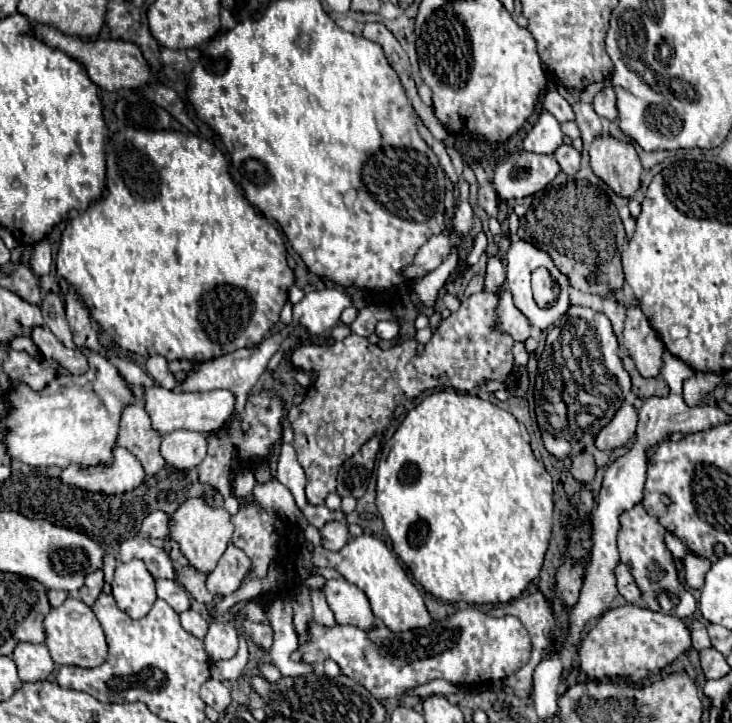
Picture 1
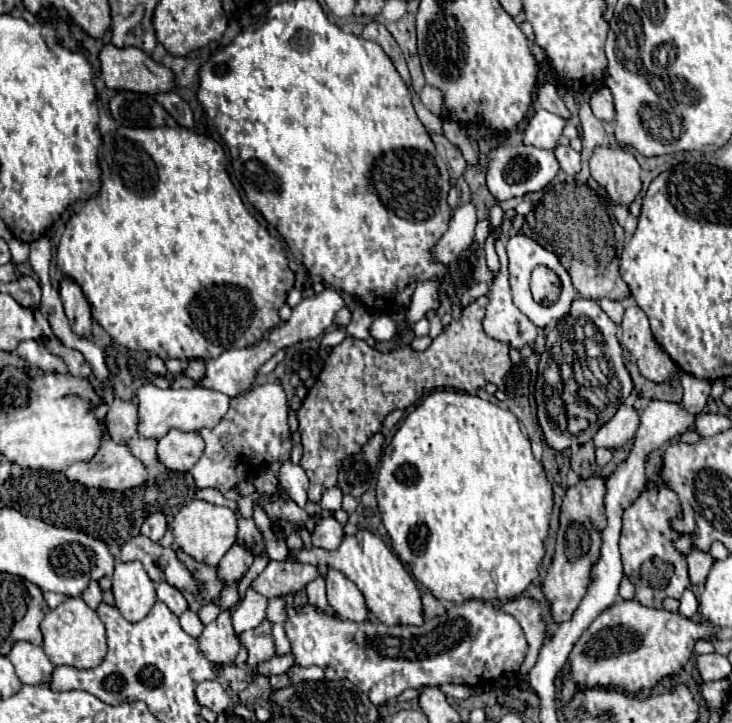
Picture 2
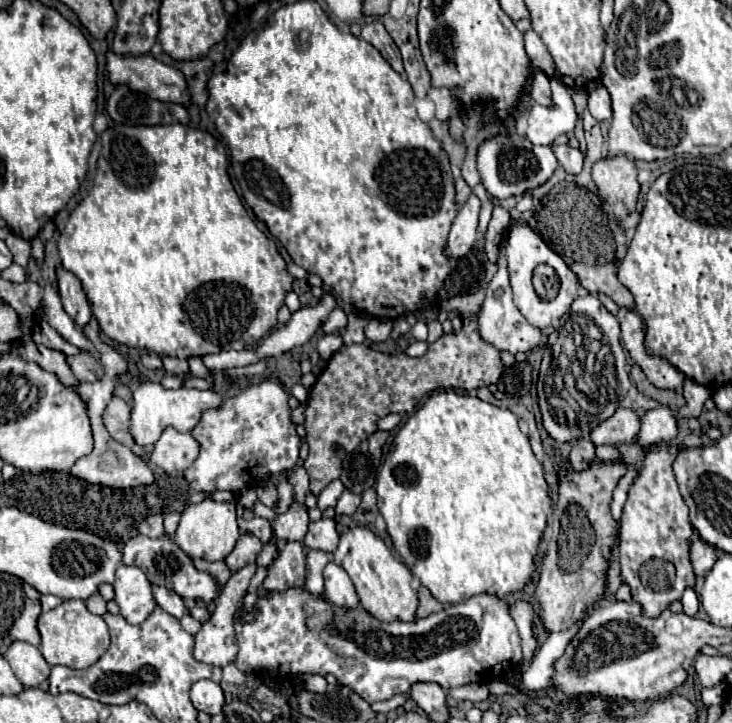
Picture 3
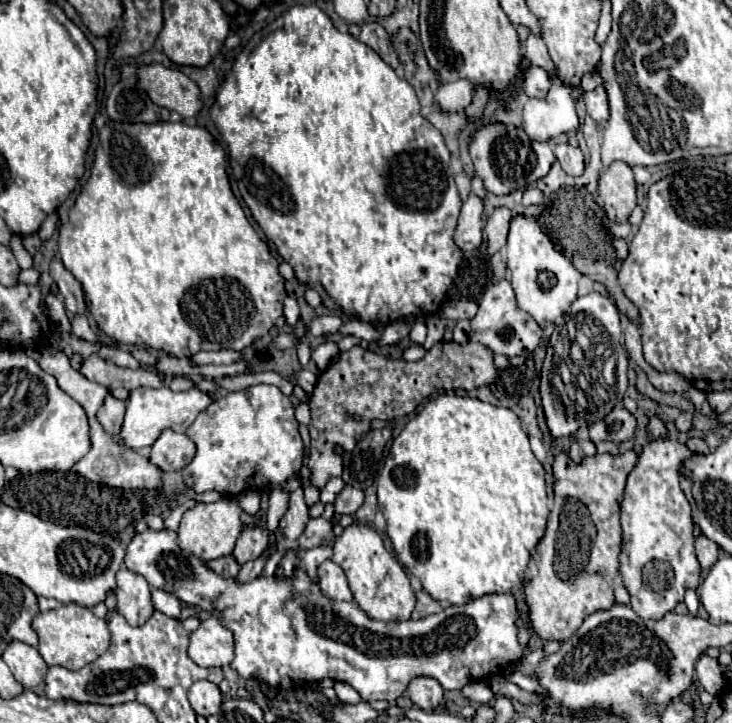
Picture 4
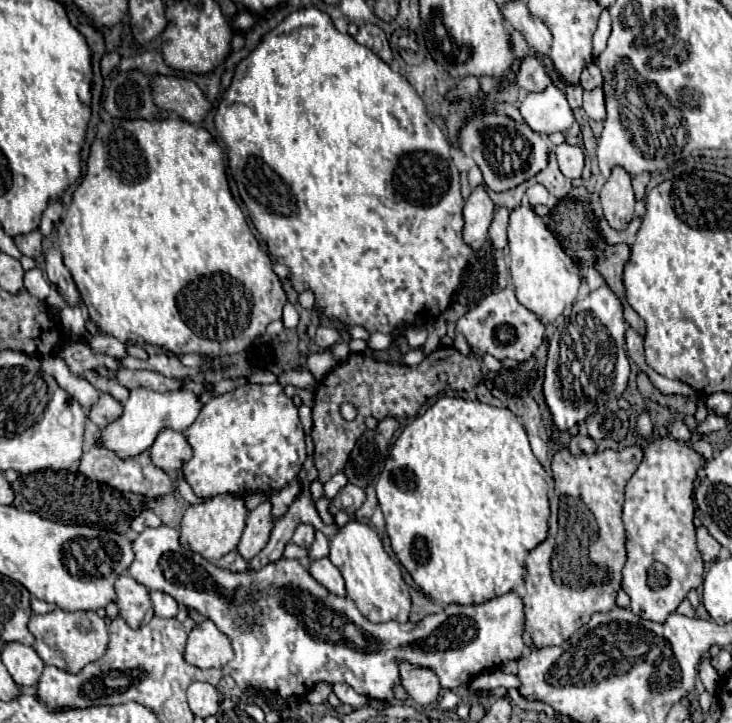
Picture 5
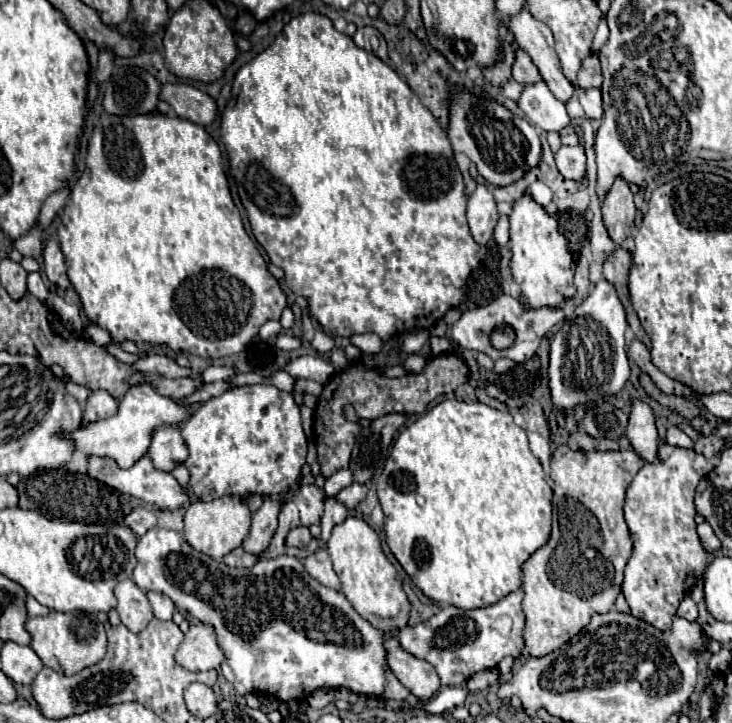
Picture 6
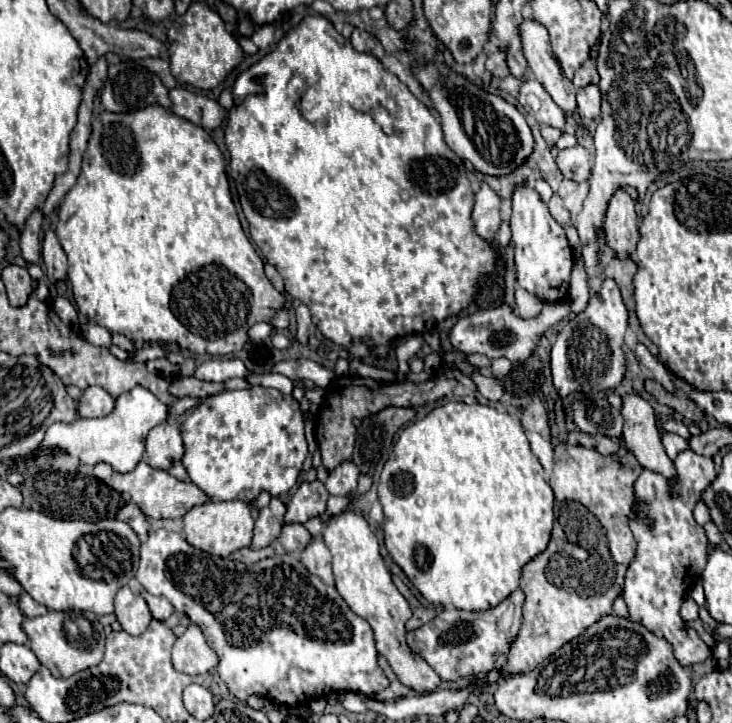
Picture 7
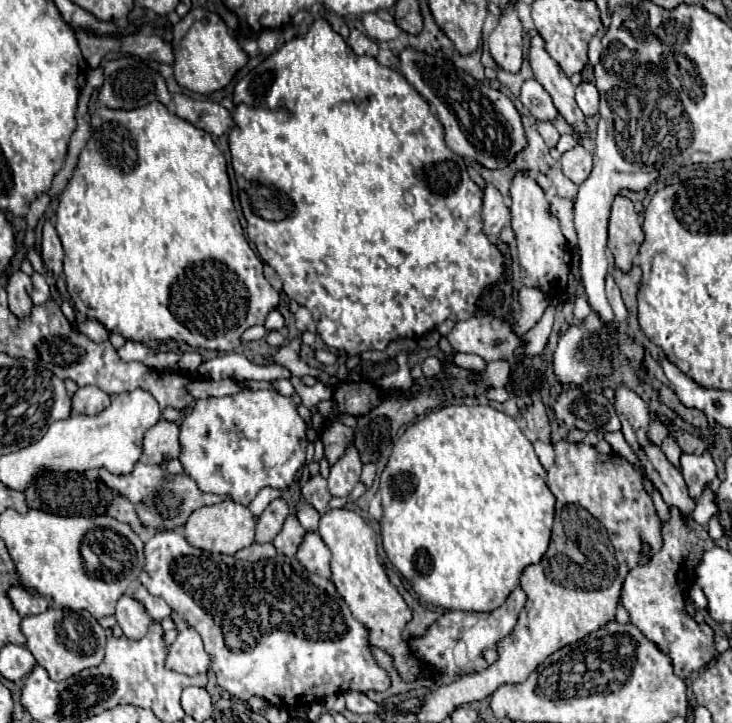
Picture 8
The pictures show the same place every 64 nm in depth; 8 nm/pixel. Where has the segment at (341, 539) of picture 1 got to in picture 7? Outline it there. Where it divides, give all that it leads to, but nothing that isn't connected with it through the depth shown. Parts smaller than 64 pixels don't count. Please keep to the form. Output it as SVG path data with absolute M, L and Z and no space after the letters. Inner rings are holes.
M288 522L288 524L284 524L278 542L282 544L282 548L284 548L288 554L296 554L296 552L300 552L300 550L306 548L306 542L310 542L310 538L312 538L312 536L308 534L308 530L306 530L302 524Z

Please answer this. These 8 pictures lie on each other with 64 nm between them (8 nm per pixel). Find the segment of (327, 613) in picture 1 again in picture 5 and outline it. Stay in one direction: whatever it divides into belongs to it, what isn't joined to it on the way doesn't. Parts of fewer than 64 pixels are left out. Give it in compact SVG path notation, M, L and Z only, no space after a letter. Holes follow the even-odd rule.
M316 530L316 536L314 536L314 542L312 542L312 550L310 550L310 558L322 558L328 554L328 540L322 532Z

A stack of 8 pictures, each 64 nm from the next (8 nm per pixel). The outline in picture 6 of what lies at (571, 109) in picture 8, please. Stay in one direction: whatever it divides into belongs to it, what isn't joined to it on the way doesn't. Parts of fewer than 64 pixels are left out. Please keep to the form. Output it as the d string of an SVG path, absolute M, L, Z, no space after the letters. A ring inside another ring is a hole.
M522 10L510 20L510 30L514 32L520 48L532 58L542 80L552 90L552 94L568 104L574 94L574 84L562 74L558 56L554 52L554 38L544 22L538 22L528 10Z

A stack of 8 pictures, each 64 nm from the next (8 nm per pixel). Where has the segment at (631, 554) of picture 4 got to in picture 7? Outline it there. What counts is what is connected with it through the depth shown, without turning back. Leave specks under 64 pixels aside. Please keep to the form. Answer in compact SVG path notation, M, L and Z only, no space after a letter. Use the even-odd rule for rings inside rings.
M684 450L674 460L678 482L670 486L660 474L644 470L634 484L636 500L640 502L640 512L654 520L654 526L648 528L640 522L630 522L634 538L638 542L636 558L628 566L626 584L622 590L622 598L630 610L630 620L642 624L654 636L664 638L674 648L674 656L682 666L694 666L712 656L712 648L702 642L698 632L680 616L680 606L686 598L686 590L690 584L690 574L696 570L696 578L700 568L704 566L704 558L708 557L708 538L702 526L696 524L692 510L700 500L706 486L710 486L716 478L712 458L694 454L692 450ZM670 492L676 492L672 496Z

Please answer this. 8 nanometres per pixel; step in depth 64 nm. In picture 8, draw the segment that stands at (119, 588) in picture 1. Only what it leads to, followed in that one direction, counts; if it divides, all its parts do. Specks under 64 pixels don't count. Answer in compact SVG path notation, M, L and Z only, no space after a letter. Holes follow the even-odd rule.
M124 594L116 604L116 620L118 626L124 630L124 636L130 640L140 640L146 636L152 618L146 614L144 606L134 602L128 594Z

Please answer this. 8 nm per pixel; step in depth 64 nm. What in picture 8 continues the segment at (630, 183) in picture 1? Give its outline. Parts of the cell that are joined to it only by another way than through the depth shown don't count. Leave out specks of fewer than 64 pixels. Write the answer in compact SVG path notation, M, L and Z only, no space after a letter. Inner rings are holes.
M618 196L612 204L612 216L608 226L608 248L614 256L618 270L630 272L642 242L644 232L642 224L638 222L634 204L628 198Z

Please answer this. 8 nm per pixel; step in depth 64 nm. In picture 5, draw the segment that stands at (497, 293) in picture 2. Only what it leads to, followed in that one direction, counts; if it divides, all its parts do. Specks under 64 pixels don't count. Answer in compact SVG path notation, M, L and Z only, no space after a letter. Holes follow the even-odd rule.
M498 290L490 296L486 296L476 308L468 310L458 322L456 322L456 334L462 334L464 340L470 344L472 350L480 350L480 352L486 352L486 354L492 354L494 358L498 360L504 360L504 358L512 358L512 360L518 360L518 362L524 362L528 360L536 350L538 346L542 344L542 338L544 338L544 332L546 332L548 324L542 322L542 318L534 312L530 312L528 308L524 308L522 304L518 304L516 296L512 290ZM498 326L504 326L504 328L512 328L514 330L514 340L508 342L508 344L500 344L496 338L494 338L494 330Z

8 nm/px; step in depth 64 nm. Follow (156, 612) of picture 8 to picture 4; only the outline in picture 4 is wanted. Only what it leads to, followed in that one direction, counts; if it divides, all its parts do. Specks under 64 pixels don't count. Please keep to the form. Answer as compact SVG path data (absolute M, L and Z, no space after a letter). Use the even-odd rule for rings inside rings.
M154 588L152 590L152 602L154 602L154 608L170 618L180 618L180 602L178 598L174 598L174 594L166 592L166 590L158 590Z

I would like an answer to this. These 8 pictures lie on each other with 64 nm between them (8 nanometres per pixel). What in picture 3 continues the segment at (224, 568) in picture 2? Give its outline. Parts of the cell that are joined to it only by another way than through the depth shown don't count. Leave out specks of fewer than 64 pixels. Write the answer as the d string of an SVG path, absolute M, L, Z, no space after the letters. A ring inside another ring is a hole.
M244 532L238 542L236 542L236 548L230 552L230 556L226 558L226 564L230 570L240 570L242 566L250 564L256 560L256 556L260 554L260 550L264 548L264 542L260 538L256 538L254 534L250 532Z

